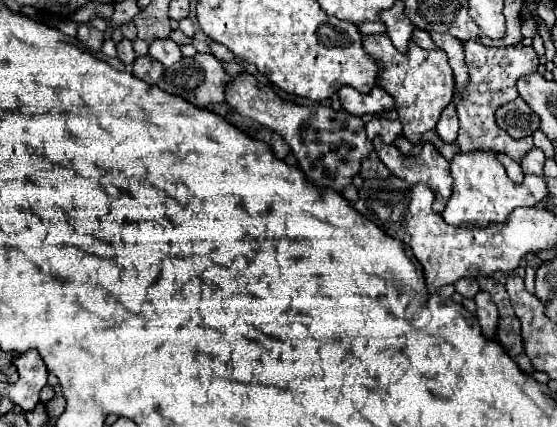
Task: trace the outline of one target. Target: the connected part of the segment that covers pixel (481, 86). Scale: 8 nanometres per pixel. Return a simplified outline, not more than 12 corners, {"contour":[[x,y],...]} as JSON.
{"contour":[[462,43],[470,85],[456,105],[462,153],[488,149],[520,161],[532,137],[495,121],[516,99],[520,75],[538,69],[522,43]]}

